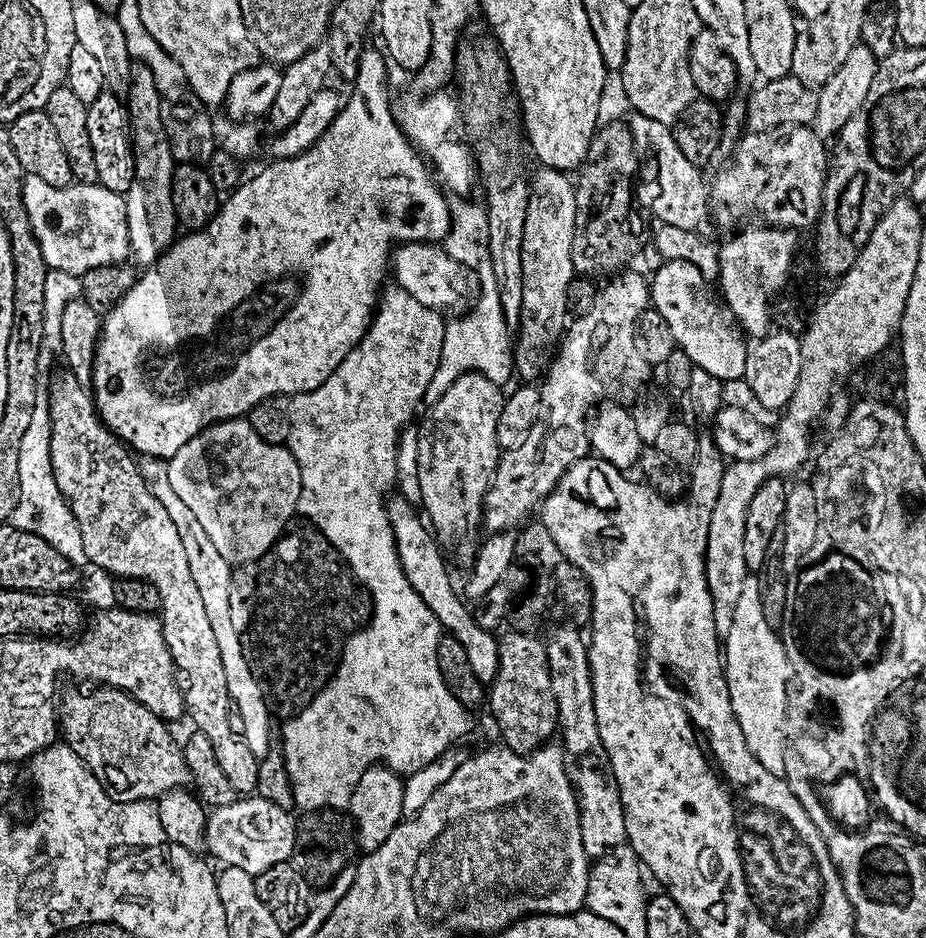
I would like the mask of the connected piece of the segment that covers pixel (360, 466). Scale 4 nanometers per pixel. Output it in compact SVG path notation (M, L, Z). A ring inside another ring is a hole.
M399 286L391 287L385 287L381 291L372 323L364 331L363 338L348 351L346 358L342 358L339 366L332 371L330 378L326 378L326 382L322 382L322 386L318 386L314 390L295 393L290 400L292 413L290 414L290 434L286 441L286 447L292 451L300 467L300 497L296 503L299 515L307 523L313 524L334 545L340 552L340 557L352 569L357 581L363 585L372 598L372 618L363 628L349 636L347 643L344 644L344 655L341 656L339 664L336 665L331 680L300 713L291 717L283 725L285 766L288 768L292 784L295 807L300 810L347 809L350 794L365 768L375 765L377 762L396 760L396 764L394 763L395 771L401 774L422 770L424 766L434 762L448 748L463 741L460 739L472 728L472 720L468 717L471 716L469 709L465 708L462 702L458 702L458 698L454 698L454 694L450 694L450 690L438 670L438 642L442 635L442 629L438 618L430 610L430 606L426 606L426 602L422 602L420 595L410 586L400 561L396 559L396 540L392 537L392 525L388 522L386 496L383 496L383 492L387 490L388 486L390 488L393 485L396 478L396 447L400 441L400 431L411 421L408 419L411 418L416 403L419 405L423 401L426 386L430 386L430 378L434 378L434 370L438 366L438 358L442 354L442 338L444 337L446 320L441 313L434 311L430 306L422 306L422 302L418 302L418 298L406 294L406 290L402 290Z

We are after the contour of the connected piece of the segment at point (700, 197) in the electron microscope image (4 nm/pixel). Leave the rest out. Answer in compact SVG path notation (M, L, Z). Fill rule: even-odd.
M637 115L631 121L632 137L636 139L637 149L650 148L656 156L657 196L652 202L652 212L660 224L678 226L678 230L699 233L700 227L710 220L710 188L701 169L686 159L686 154L678 150L678 142L672 137L671 127Z

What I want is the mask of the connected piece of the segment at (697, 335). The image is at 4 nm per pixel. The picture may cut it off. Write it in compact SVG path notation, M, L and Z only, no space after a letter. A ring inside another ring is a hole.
M664 260L661 265L656 277L651 277L650 280L650 304L658 314L662 314L662 318L666 318L670 331L674 333L676 347L688 355L693 366L706 370L720 381L743 377L750 347L749 341L732 311L727 306L722 307L719 299L716 301L708 297L708 284L700 273L701 265L692 264L688 260Z

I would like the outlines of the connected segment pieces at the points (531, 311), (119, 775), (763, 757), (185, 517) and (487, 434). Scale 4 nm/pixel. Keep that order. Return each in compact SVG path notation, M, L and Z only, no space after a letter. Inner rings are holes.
M542 166L538 170L529 181L530 194L520 250L521 320L512 346L513 369L524 382L541 379L555 356L568 322L570 282L576 278L572 252L577 218L575 185L561 169Z
M92 686L89 692L72 692L65 698L61 704L58 704L58 728L62 733L63 743L70 746L70 750L74 750L74 754L78 754L78 758L82 758L82 762L88 769L98 777L104 787L108 789L111 795L117 800L150 800L155 801L162 794L166 794L175 788L183 788L189 783L188 767L184 761L184 749L174 737L168 733L169 725L161 720L159 716L155 716L146 706L142 706L135 698L123 692L120 688L110 688L107 686Z
M750 574L742 582L742 594L734 609L734 622L722 644L724 676L728 679L730 702L742 726L746 746L770 770L770 774L783 776L784 766L784 721L788 714L790 699L790 665L783 639L766 618L762 610L762 598L758 590L761 577Z
M143 456L139 459L140 473L143 480L149 484L151 492L162 506L166 507L166 514L177 527L178 535L182 537L182 546L185 547L186 558L189 559L190 574L194 577L194 583L206 609L206 615L210 626L214 630L214 639L218 642L218 651L222 657L222 671L226 674L226 690L231 703L238 706L238 714L242 714L243 740L246 746L258 757L267 753L270 746L269 723L272 718L268 711L268 703L264 700L262 686L258 686L258 678L254 678L254 670L246 662L244 653L244 637L241 632L234 630L230 619L230 574L233 565L215 549L214 542L207 537L206 530L195 517L194 510L183 502L175 493L174 486L170 485L168 463L163 457Z
M463 372L418 424L420 504L441 545L447 546L452 536L472 536L481 527L485 496L502 453L496 431L505 399L501 385L477 372Z

